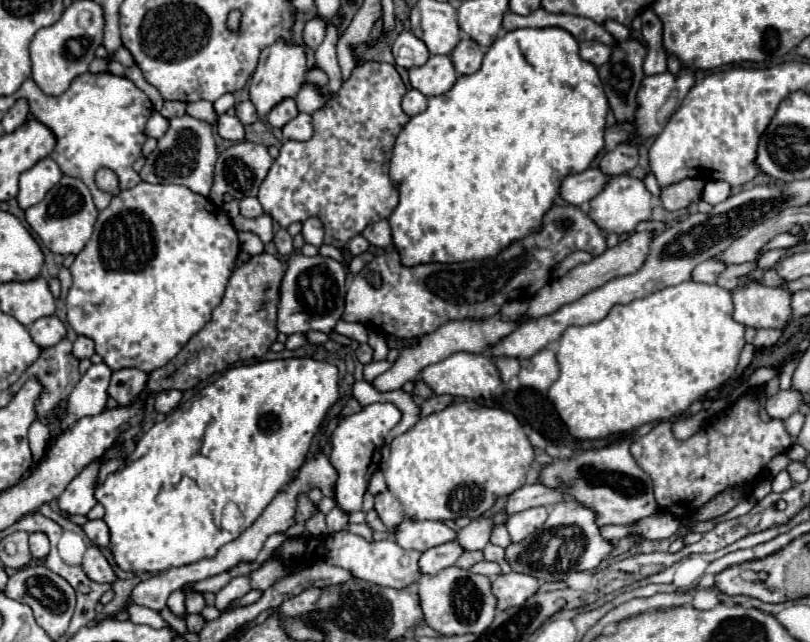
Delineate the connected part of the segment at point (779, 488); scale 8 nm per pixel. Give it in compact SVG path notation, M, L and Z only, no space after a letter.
M781 471L775 479L773 479L773 491L775 493L783 493L783 491L787 491L787 489L791 489L793 487L793 479L791 479L791 475L787 473L787 471Z

